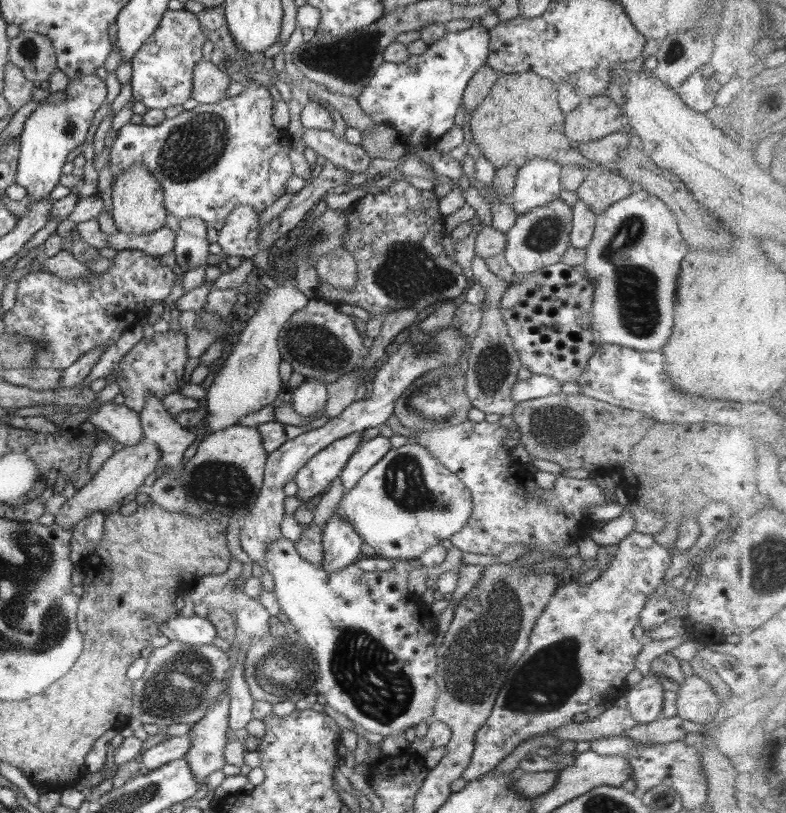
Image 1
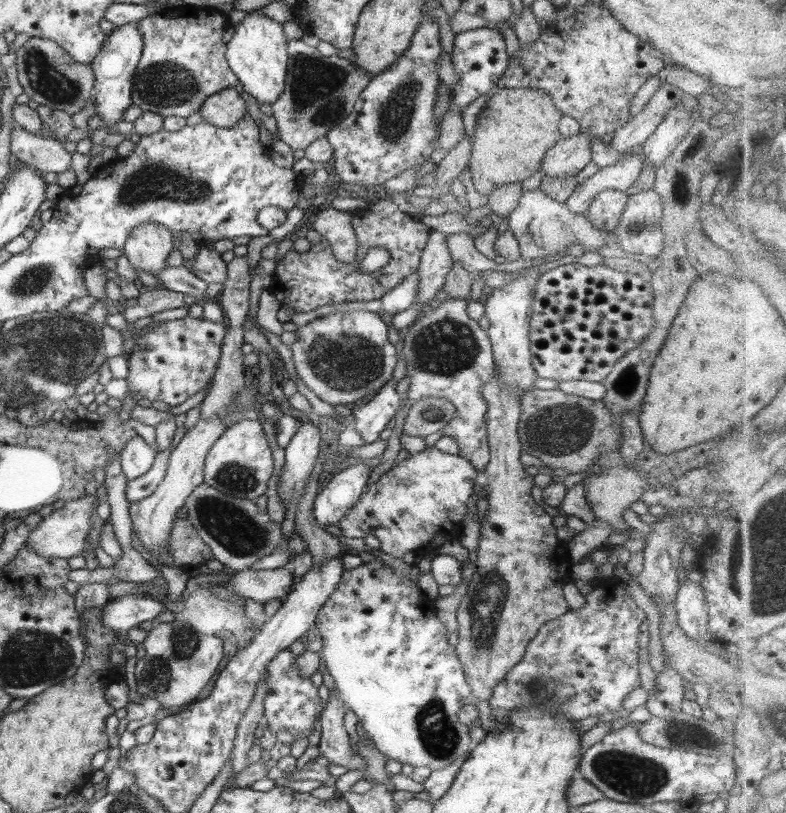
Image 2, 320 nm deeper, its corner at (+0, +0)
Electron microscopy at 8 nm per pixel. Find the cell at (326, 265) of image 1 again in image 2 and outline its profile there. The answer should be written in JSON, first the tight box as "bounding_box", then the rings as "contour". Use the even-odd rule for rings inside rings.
{"bounding_box":[310,206,358,265],"contour":[[[318,206],[310,216],[314,220],[312,229],[328,242],[334,257],[344,265],[357,264],[358,241],[352,228],[350,212]]]}

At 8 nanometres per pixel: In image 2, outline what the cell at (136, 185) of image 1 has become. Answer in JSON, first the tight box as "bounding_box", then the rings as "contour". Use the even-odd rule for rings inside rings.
{"bounding_box":[123,224,174,275],"contour":[[[140,224],[128,235],[123,251],[134,269],[156,275],[166,269],[166,259],[174,250],[172,237],[171,231],[164,226]]]}

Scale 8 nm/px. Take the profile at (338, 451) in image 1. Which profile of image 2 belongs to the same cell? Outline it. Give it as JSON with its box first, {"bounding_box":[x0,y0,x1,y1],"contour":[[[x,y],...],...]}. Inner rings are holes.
{"bounding_box":[351,381,402,444],"contour":[[[388,381],[377,394],[360,408],[356,408],[351,420],[356,423],[361,438],[370,444],[378,440],[380,432],[401,408],[402,396],[396,391],[397,382]]]}

